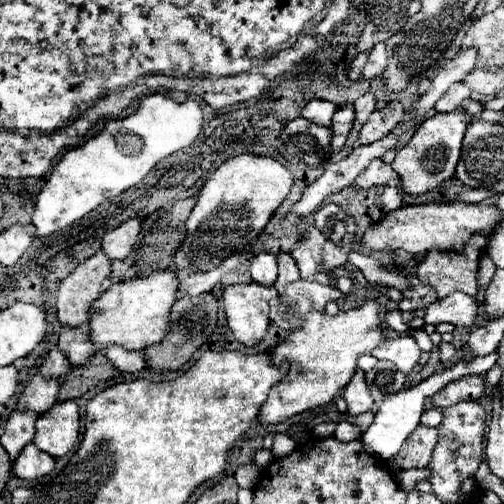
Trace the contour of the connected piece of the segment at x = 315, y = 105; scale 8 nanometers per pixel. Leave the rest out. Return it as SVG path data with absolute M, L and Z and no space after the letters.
M312 100L302 110L302 116L312 120L318 126L332 126L332 116L336 112L336 104L326 100Z

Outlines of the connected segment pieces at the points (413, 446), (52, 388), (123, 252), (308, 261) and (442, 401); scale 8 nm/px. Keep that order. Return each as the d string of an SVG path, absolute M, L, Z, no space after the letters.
M418 426L402 444L402 450L398 456L394 456L396 466L408 470L408 468L426 468L430 462L430 454L436 442L436 428Z
M36 374L26 390L18 396L18 410L32 410L36 414L48 412L58 402L58 380L44 380Z
M132 218L102 238L102 250L110 260L124 260L136 246L140 234L140 220Z
M310 228L304 234L304 238L290 252L298 264L302 280L314 280L316 274L324 272L324 268L322 268L322 246L324 246L324 242L326 242L326 238L322 236L322 232L318 228Z
M468 374L460 380L454 380L432 396L432 404L438 408L458 404L462 400L478 400L484 394L484 376L486 374Z

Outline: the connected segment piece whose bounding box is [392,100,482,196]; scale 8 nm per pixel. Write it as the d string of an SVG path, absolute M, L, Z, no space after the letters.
M466 100L454 112L446 112L446 114L436 112L430 118L426 118L418 126L414 136L406 142L406 146L402 146L396 152L396 158L394 158L392 166L400 174L402 188L408 196L422 196L422 194L438 188L444 180L454 176L456 162L460 158L464 130L468 126L470 118L480 110L482 110L482 106L476 100Z

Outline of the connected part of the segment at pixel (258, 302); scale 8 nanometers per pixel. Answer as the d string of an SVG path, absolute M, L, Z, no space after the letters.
M256 282L236 284L224 290L224 310L234 338L246 346L258 344L270 326L268 302L278 296L276 288L266 288Z

